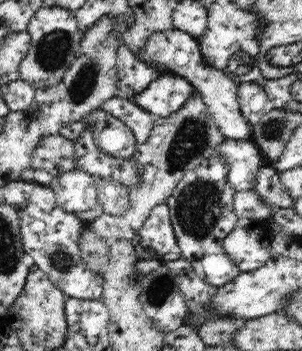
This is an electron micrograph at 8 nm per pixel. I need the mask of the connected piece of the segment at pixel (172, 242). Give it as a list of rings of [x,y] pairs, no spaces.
[[[160,203],[150,210],[134,242],[138,248],[136,255],[140,261],[157,260],[161,262],[165,254],[179,252],[166,203]]]

